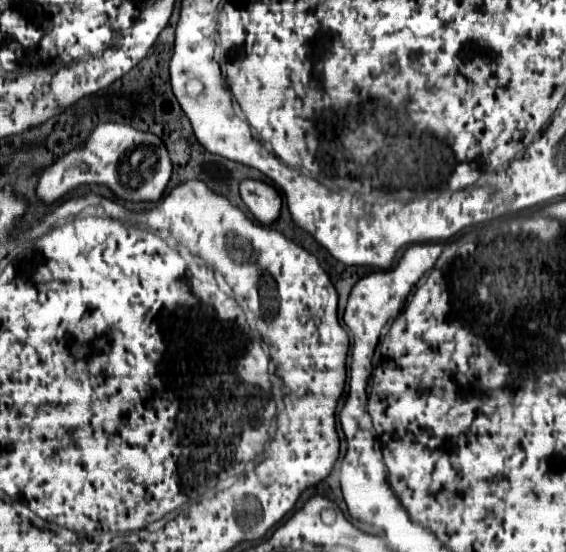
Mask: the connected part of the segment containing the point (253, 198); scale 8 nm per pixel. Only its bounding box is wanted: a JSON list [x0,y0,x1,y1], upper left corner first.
[240,179,282,225]

